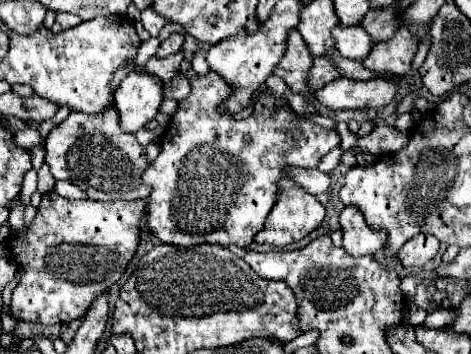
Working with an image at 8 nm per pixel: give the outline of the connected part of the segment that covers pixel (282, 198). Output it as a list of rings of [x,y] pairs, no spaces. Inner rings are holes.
[[[284,178],[282,180],[282,194],[278,196],[278,204],[272,208],[270,216],[266,218],[264,228],[258,232],[258,236],[254,238],[256,244],[268,244],[268,246],[276,246],[276,248],[284,248],[292,242],[300,242],[304,236],[308,236],[312,230],[316,230],[322,220],[324,220],[324,206],[318,202],[316,196],[308,194],[304,188],[300,188],[298,184],[294,184],[292,180]]]

